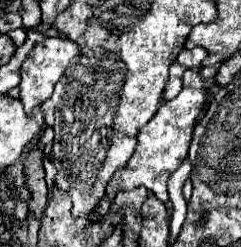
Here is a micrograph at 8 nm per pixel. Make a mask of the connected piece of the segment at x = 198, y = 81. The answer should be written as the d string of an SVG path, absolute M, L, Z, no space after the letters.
M188 69L182 77L182 91L172 99L166 101L158 107L156 115L140 129L138 133L138 145L134 155L130 157L130 161L126 163L126 167L118 169L114 173L114 177L110 179L110 189L112 191L130 191L138 185L144 185L150 193L154 193L168 209L168 213L172 215L172 203L168 199L168 191L166 191L166 183L172 171L176 171L180 167L180 163L184 161L184 157L188 155L188 145L192 139L192 131L196 127L196 117L202 111L204 99L206 99L206 91L214 89L214 79L202 79L198 69Z

